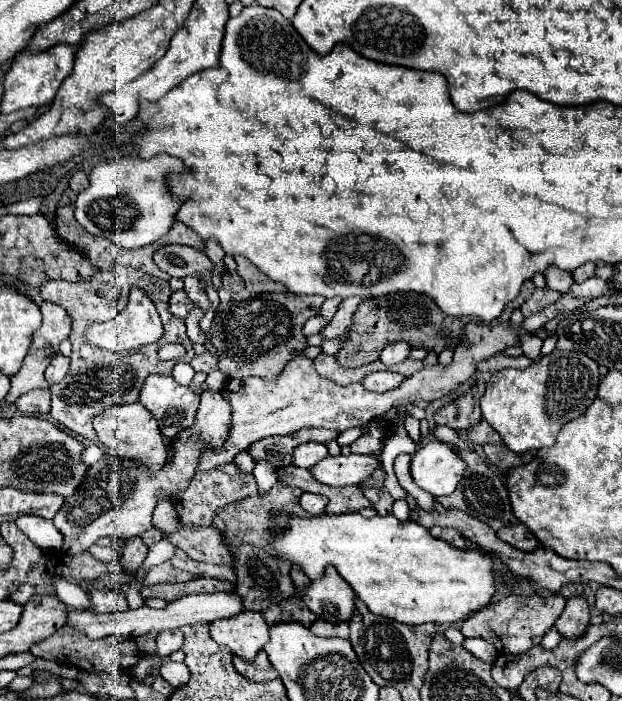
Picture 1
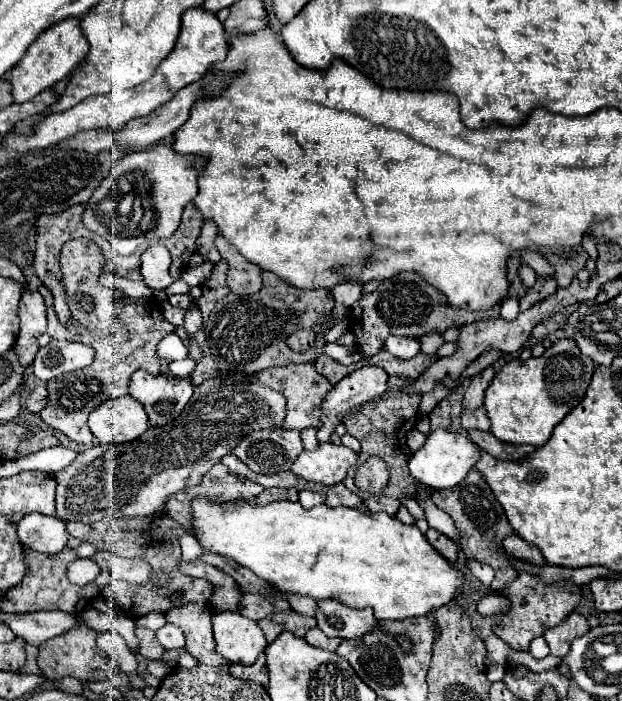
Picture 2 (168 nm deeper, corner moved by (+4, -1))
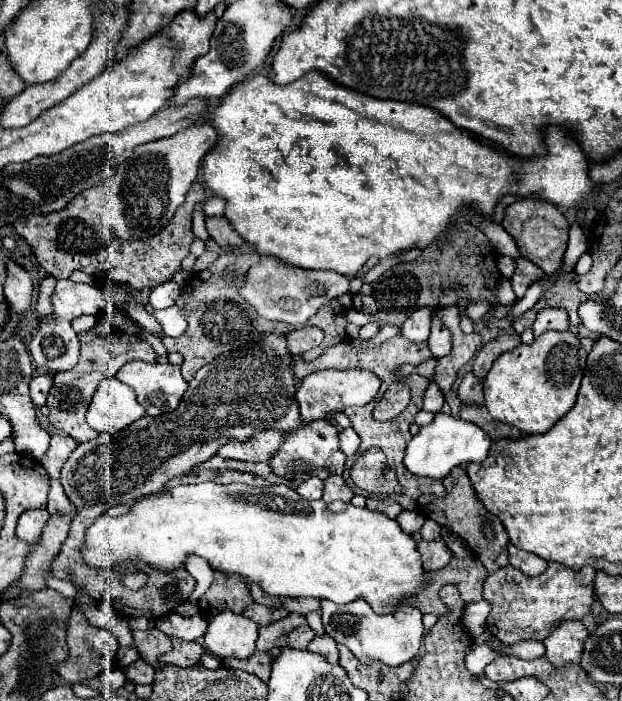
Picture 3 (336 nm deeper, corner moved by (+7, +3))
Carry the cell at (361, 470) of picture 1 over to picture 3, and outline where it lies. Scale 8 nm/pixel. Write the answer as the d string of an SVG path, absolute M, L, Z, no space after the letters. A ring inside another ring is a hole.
M314 420L312 424L306 424L304 428L286 434L286 440L280 452L276 452L276 456L272 456L270 460L270 468L274 470L274 474L292 480L298 486L310 476L318 476L320 480L326 480L332 474L342 474L344 462L346 462L346 456L340 450L338 430L326 420Z

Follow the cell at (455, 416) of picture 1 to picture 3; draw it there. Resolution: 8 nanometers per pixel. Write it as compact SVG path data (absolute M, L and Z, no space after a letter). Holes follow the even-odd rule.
M504 334L504 336L500 336L500 338L494 338L494 340L486 342L486 344L480 348L480 352L476 354L476 358L474 358L472 374L482 382L484 376L488 374L488 370L492 368L494 360L496 360L500 354L504 354L504 352L508 352L508 350L514 350L516 346L520 346L520 336L518 336L518 334L512 334L512 336Z

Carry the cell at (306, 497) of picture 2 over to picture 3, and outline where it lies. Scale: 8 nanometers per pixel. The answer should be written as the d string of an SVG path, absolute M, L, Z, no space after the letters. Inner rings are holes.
M310 478L306 482L302 482L296 492L306 498L306 500L320 500L322 498L322 492L324 492L324 482L320 478Z

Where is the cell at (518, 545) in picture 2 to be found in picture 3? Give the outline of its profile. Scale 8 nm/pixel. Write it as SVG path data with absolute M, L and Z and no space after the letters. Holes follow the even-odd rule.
M508 544L508 556L510 556L510 564L524 570L526 574L542 574L548 564L548 562L544 562L544 558L522 552L514 544Z

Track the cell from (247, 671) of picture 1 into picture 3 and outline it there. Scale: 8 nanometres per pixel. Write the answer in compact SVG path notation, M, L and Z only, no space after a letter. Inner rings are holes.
M254 652L250 658L246 660L236 660L236 658L228 658L222 660L222 664L226 668L234 668L234 670L244 670L250 674L256 674L262 682L268 682L270 678L270 666L272 666L272 656L268 652Z

